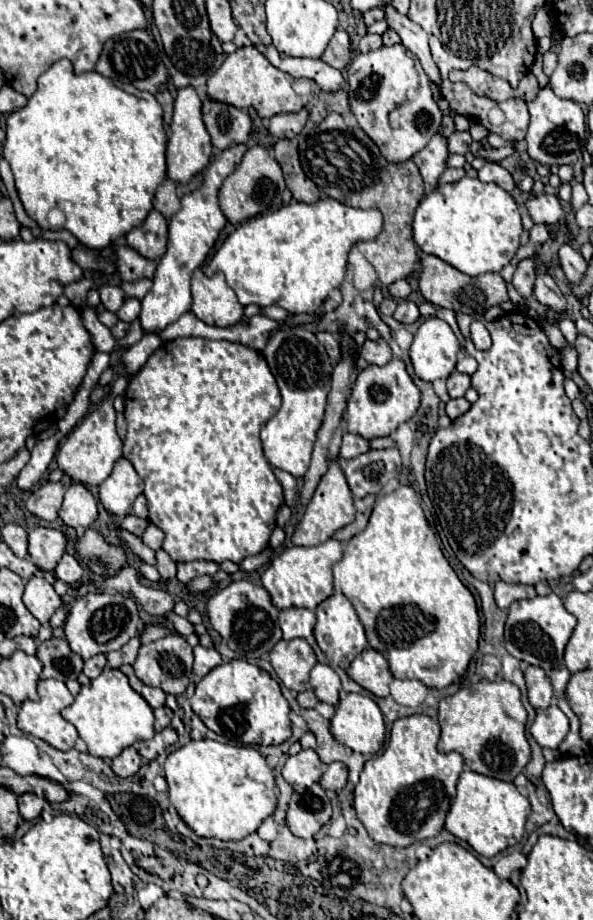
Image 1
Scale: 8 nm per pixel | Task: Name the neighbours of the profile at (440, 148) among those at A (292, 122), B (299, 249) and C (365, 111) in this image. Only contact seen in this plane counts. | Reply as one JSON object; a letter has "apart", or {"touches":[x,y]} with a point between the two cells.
{"A":"apart","B":"apart","C":{"touches":[425,145]}}

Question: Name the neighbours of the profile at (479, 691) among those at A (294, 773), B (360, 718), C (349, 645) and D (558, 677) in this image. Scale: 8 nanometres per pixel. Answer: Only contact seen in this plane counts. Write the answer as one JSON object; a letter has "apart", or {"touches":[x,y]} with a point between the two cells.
{"A":"apart","B":"apart","C":"apart","D":"apart"}

